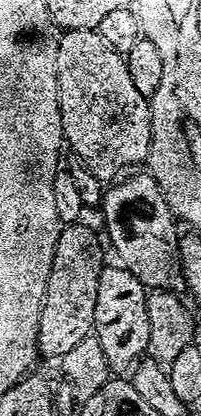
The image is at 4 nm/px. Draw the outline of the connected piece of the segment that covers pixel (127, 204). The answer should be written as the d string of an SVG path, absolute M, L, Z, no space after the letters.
M135 172L127 177L116 181L102 197L103 225L108 238L106 241L109 246L111 241L111 246L119 257L116 258L118 265L137 276L137 280L143 286L170 287L167 285L171 282L171 273L174 270L176 273L181 266L180 259L177 257L181 230L178 230L180 227L177 225L175 213L169 208L165 196L150 173Z

